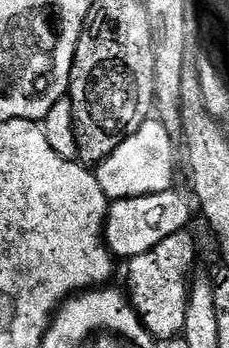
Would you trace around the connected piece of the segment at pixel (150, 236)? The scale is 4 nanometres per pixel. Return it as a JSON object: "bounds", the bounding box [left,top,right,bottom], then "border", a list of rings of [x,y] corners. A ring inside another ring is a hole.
{"bounds":[104,189,192,258],"border":[[[167,189],[161,191],[160,194],[124,198],[111,202],[108,207],[104,231],[107,248],[117,258],[134,258],[152,250],[170,235],[185,230],[189,226],[188,223],[192,215],[191,200],[188,197],[187,199],[173,189]]]}

